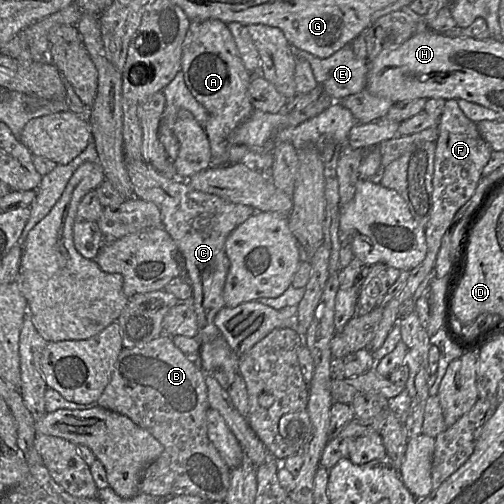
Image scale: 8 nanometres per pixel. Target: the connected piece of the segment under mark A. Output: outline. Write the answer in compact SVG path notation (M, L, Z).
M219 20L191 21L182 45L181 69L178 74L182 76L192 96L208 113L208 119L203 125L203 129L210 145L211 166L229 164L229 150L231 146L237 146L230 144L229 137L240 124L250 117L253 111L247 93L250 80L253 76L245 68L228 26Z

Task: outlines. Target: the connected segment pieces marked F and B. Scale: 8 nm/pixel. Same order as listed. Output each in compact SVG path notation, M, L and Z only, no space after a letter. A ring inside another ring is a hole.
M456 99L446 100L443 112L438 117L438 130L439 136L436 140L432 178L433 214L424 227L427 244L426 255L418 266L409 270L410 273L405 285L396 296L389 301L374 338L365 347L371 352L376 351L376 349L382 345L392 326L398 323L401 304L414 295L420 283L434 269L443 236L453 228L462 217L461 215L454 219L456 213L464 207L474 195L478 183L482 178L482 170L493 152L480 135L477 123L463 113Z
M163 334L143 346L123 348L115 363L111 378L96 405L130 418L146 429L162 445L161 455L144 470L139 490L154 497L194 495L206 502L224 502L229 486L231 468L209 440L207 435L207 411L209 408L205 373L190 357L178 349L173 336Z

